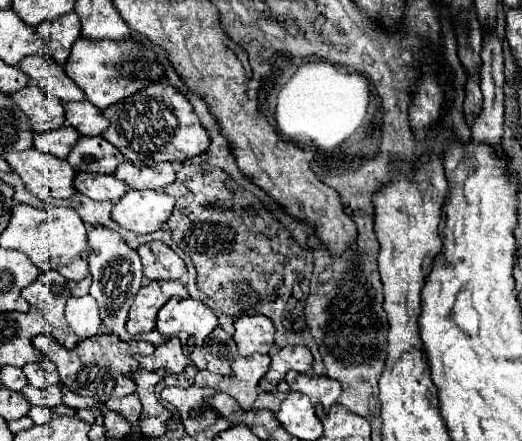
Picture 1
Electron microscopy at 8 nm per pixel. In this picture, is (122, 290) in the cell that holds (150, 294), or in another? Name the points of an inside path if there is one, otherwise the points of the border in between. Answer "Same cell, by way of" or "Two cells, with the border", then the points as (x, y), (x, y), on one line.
Two cells, with the border (142, 287), (139, 289), (133, 305), (131, 305), (126, 328), (134, 336), (156, 329)

